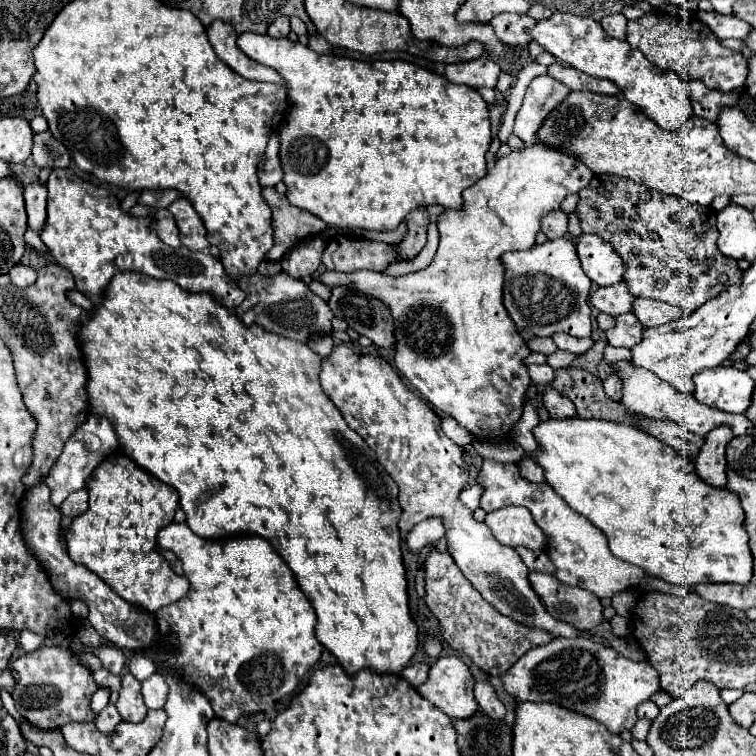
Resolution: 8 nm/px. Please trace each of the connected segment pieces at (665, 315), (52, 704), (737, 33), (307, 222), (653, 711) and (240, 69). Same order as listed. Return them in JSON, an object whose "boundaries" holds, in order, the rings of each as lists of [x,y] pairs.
{"boundaries":[[[[636,299],[634,301],[634,315],[638,317],[638,321],[644,327],[660,327],[664,323],[670,323],[670,321],[682,317],[684,313],[678,307],[670,307],[662,301]]],[[[40,647],[32,653],[24,653],[12,663],[12,671],[18,679],[12,691],[16,711],[32,725],[40,729],[60,729],[70,721],[96,719],[96,715],[90,713],[90,697],[96,693],[98,685],[92,679],[92,671],[68,649]]],[[[698,11],[698,17],[702,23],[706,23],[718,39],[728,39],[728,37],[734,37],[734,39],[746,39],[748,37],[748,31],[752,29],[746,21],[740,21],[738,17],[734,15],[720,15],[716,11],[710,11],[710,13],[704,13],[704,11]]],[[[264,187],[262,197],[270,205],[274,225],[274,247],[266,253],[268,261],[280,261],[298,241],[326,229],[324,221],[290,205],[284,195],[274,191],[274,187]]],[[[644,701],[642,705],[638,705],[638,719],[648,719],[648,721],[652,721],[656,715],[660,713],[660,709],[652,703],[652,701]]],[[[212,21],[210,27],[206,27],[208,39],[218,55],[220,61],[224,61],[230,69],[234,69],[238,75],[250,79],[250,81],[266,81],[266,83],[278,83],[284,85],[282,77],[266,65],[260,65],[252,59],[248,59],[236,45],[236,31],[228,21]]]]}

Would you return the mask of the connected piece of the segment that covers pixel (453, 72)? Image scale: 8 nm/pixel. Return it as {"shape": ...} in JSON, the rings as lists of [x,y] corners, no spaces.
{"shape":[[[480,57],[466,63],[452,63],[444,67],[444,75],[452,83],[462,83],[472,89],[480,87],[494,87],[500,75],[500,65],[490,57]]]}

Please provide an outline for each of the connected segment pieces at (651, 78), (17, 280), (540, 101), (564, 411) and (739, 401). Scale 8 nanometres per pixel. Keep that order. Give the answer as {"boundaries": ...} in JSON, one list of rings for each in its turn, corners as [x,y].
{"boundaries":[[[[554,13],[546,21],[538,21],[534,29],[530,29],[532,39],[556,59],[584,71],[590,77],[610,79],[618,85],[624,97],[634,103],[642,113],[646,113],[660,129],[678,131],[684,121],[692,115],[690,91],[688,83],[678,77],[674,71],[664,71],[652,65],[638,49],[632,49],[626,41],[612,39],[604,33],[598,21],[592,17],[576,17],[570,13]]],[[[14,265],[8,271],[8,275],[10,275],[12,285],[16,285],[20,289],[26,289],[26,287],[34,285],[34,281],[36,281],[36,271],[30,267],[24,267],[24,265]]],[[[540,75],[532,79],[532,83],[528,85],[524,103],[516,115],[512,133],[520,137],[526,145],[534,143],[536,131],[540,129],[546,115],[552,109],[556,109],[566,99],[568,93],[570,89],[566,89],[566,85],[562,85],[560,81],[554,81],[554,77],[550,75]]],[[[546,385],[546,387],[542,389],[542,395],[544,395],[544,397],[542,397],[542,403],[546,405],[550,417],[556,417],[556,419],[576,417],[576,407],[574,407],[574,403],[572,403],[568,397],[560,395],[554,387]]],[[[738,367],[700,369],[694,375],[694,397],[726,413],[746,413],[754,393],[754,379]]]]}

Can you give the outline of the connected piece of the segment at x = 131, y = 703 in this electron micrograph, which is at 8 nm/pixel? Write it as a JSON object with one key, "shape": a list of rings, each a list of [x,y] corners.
{"shape":[[[126,673],[122,677],[122,689],[120,689],[120,697],[116,701],[116,709],[122,715],[122,719],[130,721],[130,723],[140,723],[146,717],[146,705],[140,693],[140,681]]]}

